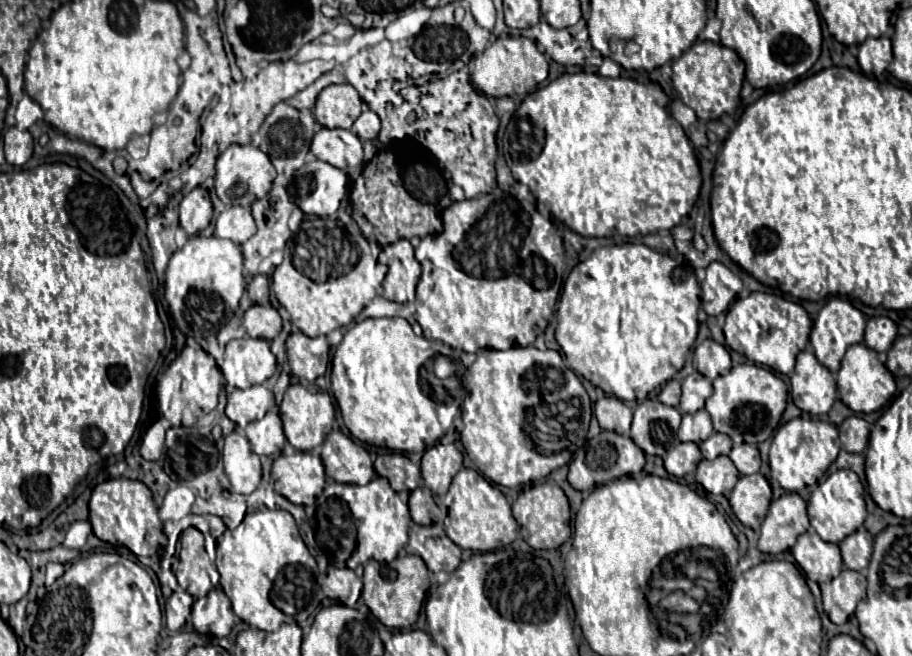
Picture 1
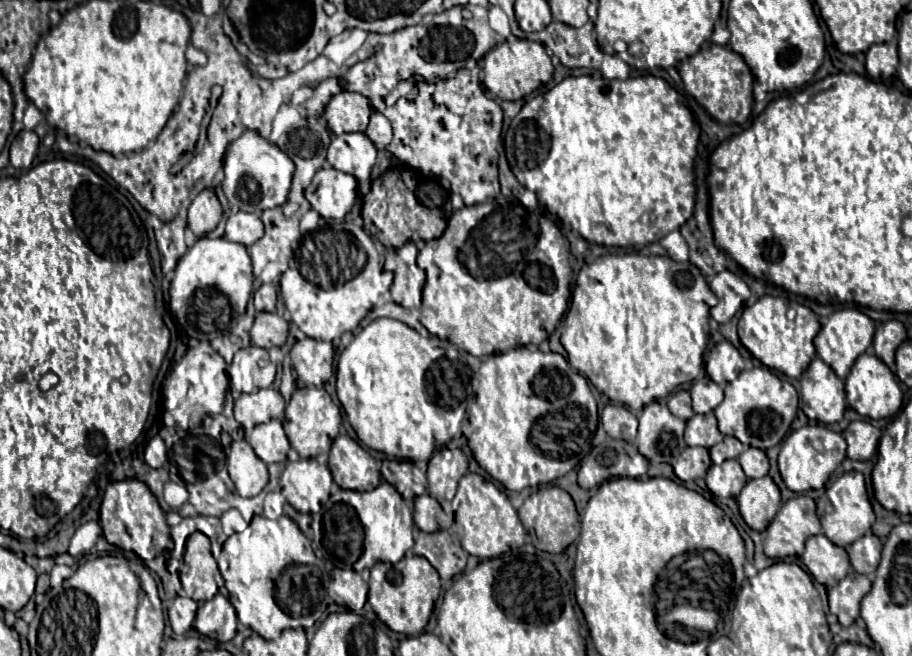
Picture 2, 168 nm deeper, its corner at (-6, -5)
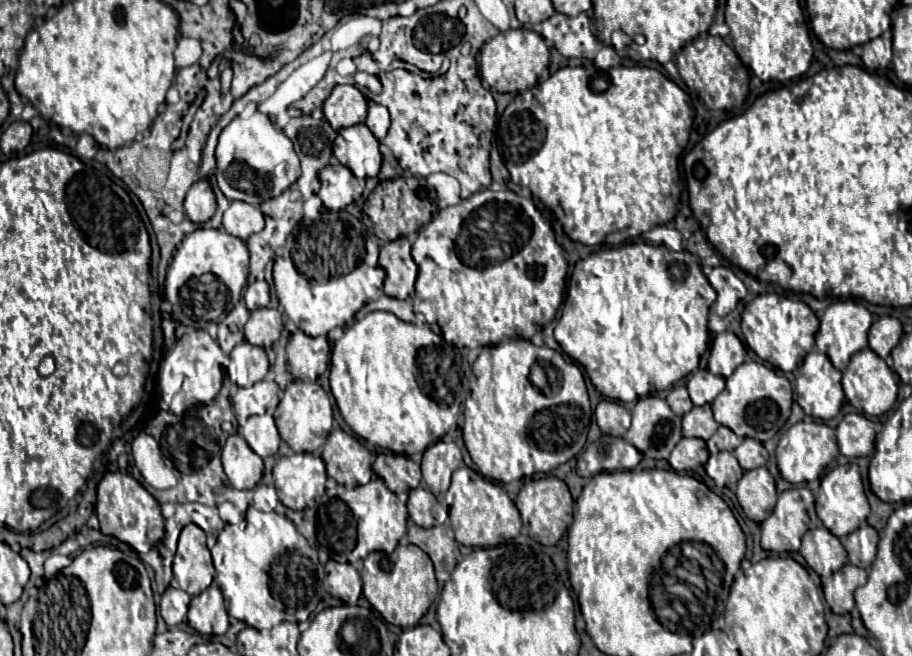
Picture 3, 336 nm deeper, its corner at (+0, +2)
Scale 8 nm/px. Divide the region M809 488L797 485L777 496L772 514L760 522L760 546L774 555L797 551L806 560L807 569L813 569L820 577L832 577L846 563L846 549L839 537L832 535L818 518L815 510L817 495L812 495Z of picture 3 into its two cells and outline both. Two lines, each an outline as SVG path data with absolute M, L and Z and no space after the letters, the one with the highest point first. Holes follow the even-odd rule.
M810 486L794 488L783 491L777 496L776 506L772 514L760 522L761 539L760 546L765 551L770 551L774 555L782 555L787 552L797 551L801 547L801 539L809 529L815 529L823 526L822 521L818 518L815 510L815 500L817 495L812 495Z
M824 526L809 529L804 534L799 553L806 560L807 569L813 569L820 577L832 577L846 563L842 542Z

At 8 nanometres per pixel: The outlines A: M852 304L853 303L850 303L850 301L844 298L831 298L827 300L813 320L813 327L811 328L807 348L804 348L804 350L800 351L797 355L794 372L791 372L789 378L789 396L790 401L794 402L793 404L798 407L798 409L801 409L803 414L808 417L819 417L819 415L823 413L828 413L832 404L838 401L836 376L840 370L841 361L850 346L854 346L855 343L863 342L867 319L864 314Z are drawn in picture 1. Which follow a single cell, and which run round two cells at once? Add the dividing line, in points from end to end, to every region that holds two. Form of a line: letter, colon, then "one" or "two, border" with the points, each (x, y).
A: two, border (808, 344), (815, 357), (835, 377)

